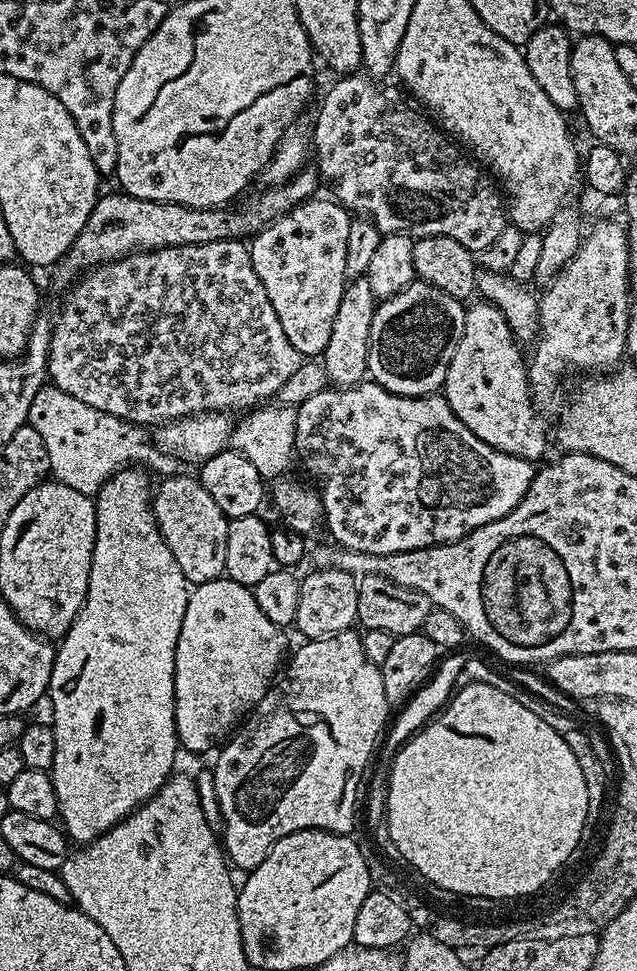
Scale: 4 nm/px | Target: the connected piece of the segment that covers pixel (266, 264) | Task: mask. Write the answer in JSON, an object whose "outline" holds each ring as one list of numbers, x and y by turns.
{"outline":[[320,199,305,200,298,207,291,208,285,216,260,229,250,240,254,272,258,274,262,286,266,286,266,298,270,298,274,314,278,314,278,322,282,322,282,334,290,338,290,346,294,346,294,350,298,350,304,358,323,357,326,342,330,342,330,330,334,327,334,314,338,314,338,302,342,302,348,280,346,237,350,235,353,217,335,199]]}

